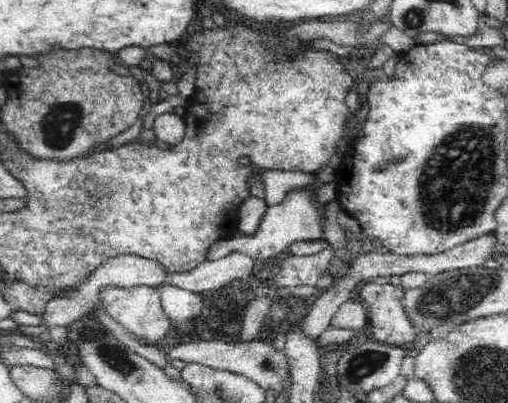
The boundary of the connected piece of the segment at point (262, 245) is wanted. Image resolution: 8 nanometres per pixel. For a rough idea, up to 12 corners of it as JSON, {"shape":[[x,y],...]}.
{"shape":[[304,190],[265,211],[238,230],[206,259],[233,252],[285,258],[293,242],[323,238],[322,214]]}

